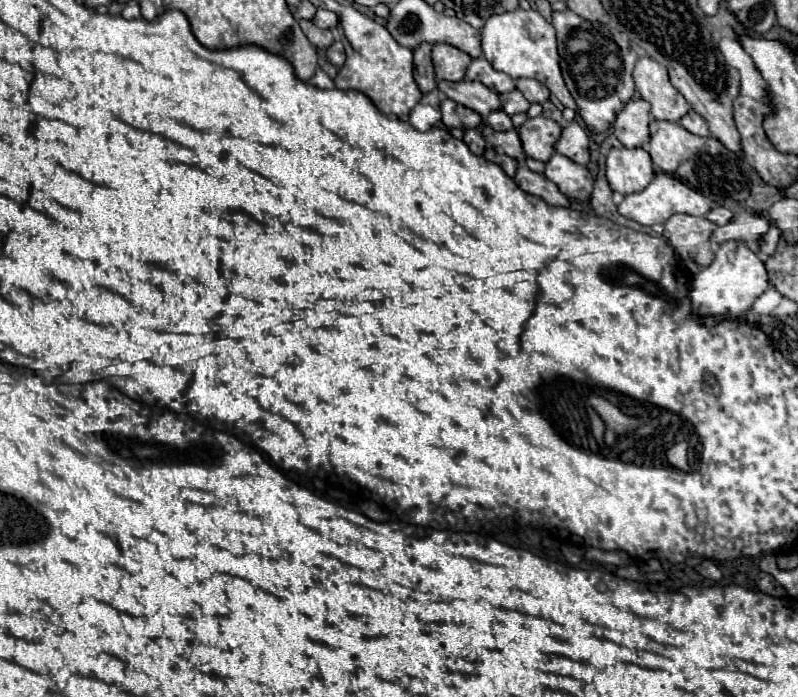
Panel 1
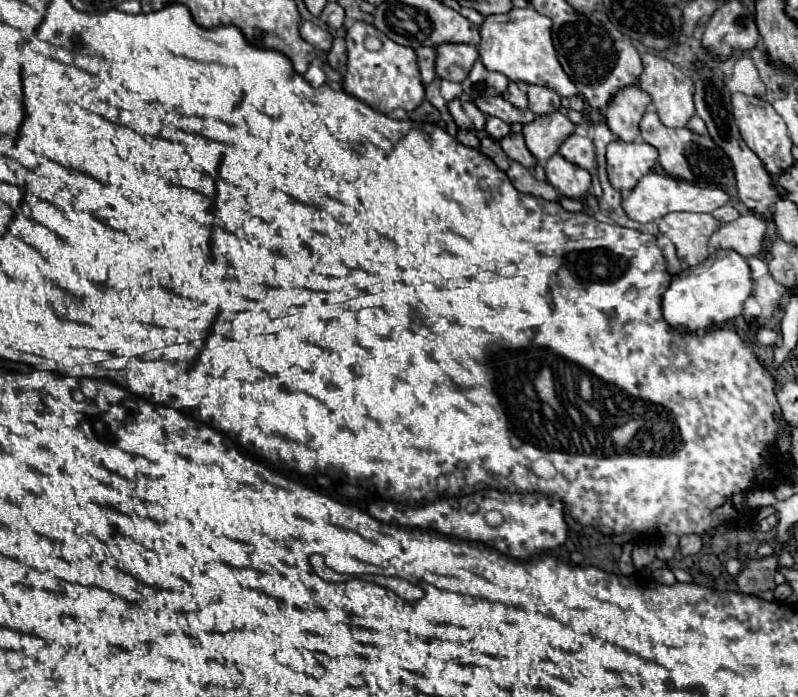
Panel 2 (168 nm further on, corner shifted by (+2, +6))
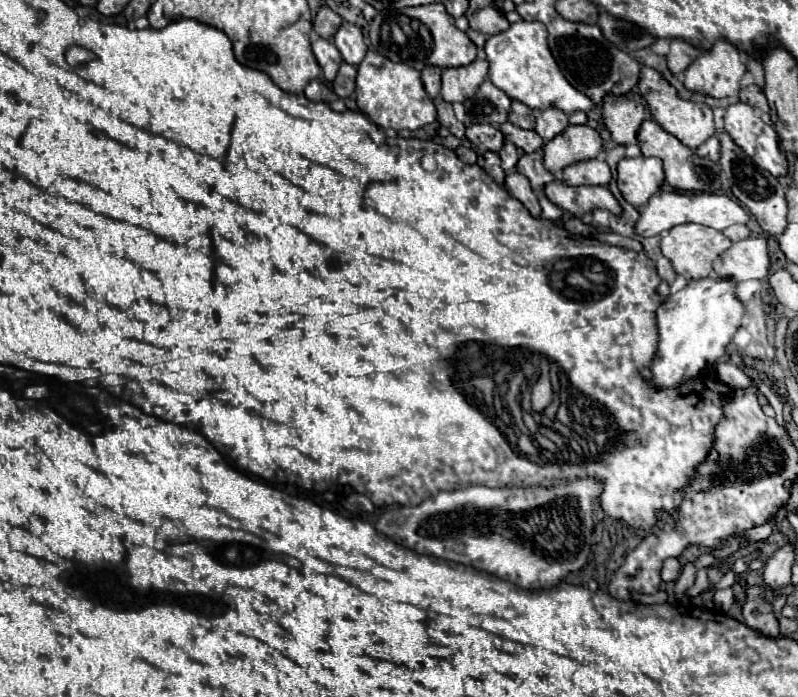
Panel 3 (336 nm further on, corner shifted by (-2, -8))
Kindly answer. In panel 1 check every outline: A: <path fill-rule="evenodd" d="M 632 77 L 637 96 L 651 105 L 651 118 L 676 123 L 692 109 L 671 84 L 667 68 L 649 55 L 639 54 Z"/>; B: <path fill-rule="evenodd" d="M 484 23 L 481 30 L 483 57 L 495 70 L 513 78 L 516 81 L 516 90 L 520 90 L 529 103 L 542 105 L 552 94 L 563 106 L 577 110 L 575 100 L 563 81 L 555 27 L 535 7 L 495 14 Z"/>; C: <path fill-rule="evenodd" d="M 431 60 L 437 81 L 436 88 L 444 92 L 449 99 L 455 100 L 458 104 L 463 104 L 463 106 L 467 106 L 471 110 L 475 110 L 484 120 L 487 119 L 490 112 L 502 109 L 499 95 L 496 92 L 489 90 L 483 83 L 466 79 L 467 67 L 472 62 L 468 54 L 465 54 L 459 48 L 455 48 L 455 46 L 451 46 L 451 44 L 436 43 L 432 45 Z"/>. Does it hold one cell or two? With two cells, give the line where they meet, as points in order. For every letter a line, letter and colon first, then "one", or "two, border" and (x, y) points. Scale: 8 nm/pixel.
A: one
B: two, border (516, 81), (523, 76), (537, 79), (550, 93)
C: two, border (465, 79), (456, 81), (442, 79), (437, 81)

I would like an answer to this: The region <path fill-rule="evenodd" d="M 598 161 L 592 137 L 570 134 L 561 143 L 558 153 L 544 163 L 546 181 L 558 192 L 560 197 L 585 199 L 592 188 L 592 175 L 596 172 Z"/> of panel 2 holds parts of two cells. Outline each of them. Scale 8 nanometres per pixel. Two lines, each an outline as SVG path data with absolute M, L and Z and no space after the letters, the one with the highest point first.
M570 134L565 142L561 143L558 154L565 160L584 168L589 173L595 173L598 167L595 145L592 137Z
M555 153L544 163L546 181L558 192L560 197L585 199L592 188L592 175L584 168L565 160Z

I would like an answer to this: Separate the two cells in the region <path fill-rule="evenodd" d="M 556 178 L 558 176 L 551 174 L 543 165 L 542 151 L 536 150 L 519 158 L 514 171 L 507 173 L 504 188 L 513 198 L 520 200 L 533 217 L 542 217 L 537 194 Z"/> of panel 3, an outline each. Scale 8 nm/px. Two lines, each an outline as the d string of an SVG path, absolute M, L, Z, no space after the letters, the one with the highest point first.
M541 150L523 154L519 161L517 161L514 171L520 172L523 176L527 177L537 194L543 192L544 186L547 183L558 178L558 176L551 174L549 170L546 170L543 165Z
M510 171L505 178L504 188L513 198L520 200L521 204L524 204L533 217L542 217L542 208L538 201L538 195L527 177L520 172Z

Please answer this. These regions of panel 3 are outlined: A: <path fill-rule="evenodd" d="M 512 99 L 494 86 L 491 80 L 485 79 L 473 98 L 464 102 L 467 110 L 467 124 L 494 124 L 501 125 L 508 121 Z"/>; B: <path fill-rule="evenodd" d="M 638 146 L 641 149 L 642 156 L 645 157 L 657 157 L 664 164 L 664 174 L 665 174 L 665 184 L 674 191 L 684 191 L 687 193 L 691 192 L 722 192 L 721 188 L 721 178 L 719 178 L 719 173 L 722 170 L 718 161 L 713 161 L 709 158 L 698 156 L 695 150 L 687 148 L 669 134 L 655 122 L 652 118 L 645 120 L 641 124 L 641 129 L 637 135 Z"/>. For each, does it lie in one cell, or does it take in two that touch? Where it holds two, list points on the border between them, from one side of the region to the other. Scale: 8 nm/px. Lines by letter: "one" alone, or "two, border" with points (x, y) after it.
A: one
B: one

